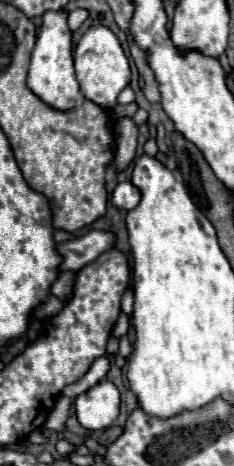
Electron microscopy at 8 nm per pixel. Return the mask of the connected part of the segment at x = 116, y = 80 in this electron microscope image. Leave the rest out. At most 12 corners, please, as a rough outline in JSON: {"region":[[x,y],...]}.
{"region":[[92,26],[74,50],[82,94],[104,110],[130,84],[114,32]]}

